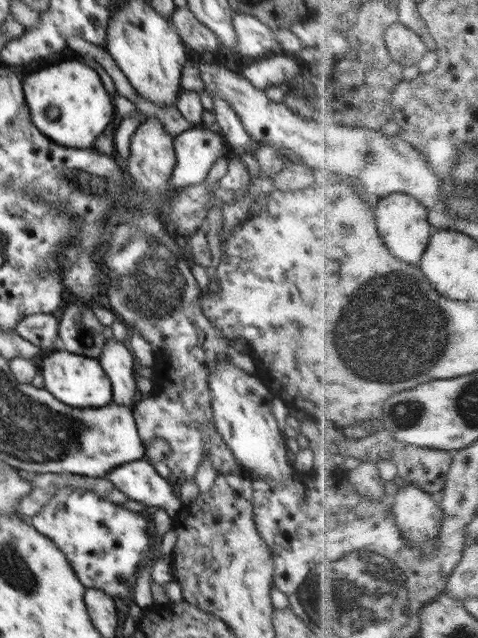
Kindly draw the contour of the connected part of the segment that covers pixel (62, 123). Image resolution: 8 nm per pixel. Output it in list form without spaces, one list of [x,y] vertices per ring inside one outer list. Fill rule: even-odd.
[[[69,56],[69,61],[65,63],[41,71],[37,69],[37,73],[29,74],[29,77],[24,79],[22,88],[35,127],[38,127],[38,130],[47,135],[51,141],[65,147],[75,147],[75,149],[91,147],[95,139],[111,123],[111,119],[118,119],[111,103],[113,99],[105,91],[99,75],[74,56]],[[53,109],[57,109],[61,117],[57,115],[57,119],[51,119],[49,113]]]

